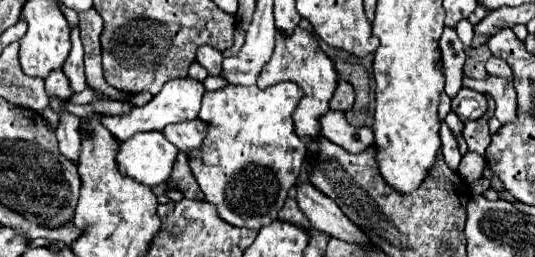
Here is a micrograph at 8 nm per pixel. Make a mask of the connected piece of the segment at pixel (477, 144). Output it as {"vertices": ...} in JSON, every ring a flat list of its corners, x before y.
{"vertices":[[485,96,485,98,487,98,487,104,489,104,487,114,481,116,481,120,469,120,465,124,465,130,463,130,463,138,469,146,469,150,473,150,481,156,485,154,485,150,491,144,491,134,489,134,489,128,487,128,487,120,493,116,493,108,495,108,493,98,489,98,489,96]]}

